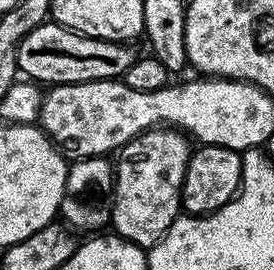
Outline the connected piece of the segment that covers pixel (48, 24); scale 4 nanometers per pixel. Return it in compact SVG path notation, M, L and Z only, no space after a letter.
M47 20L19 40L16 47L18 69L27 79L39 84L63 86L81 82L99 82L109 78L118 80L132 68L136 57L133 45L125 42L109 42L77 34L60 23Z

